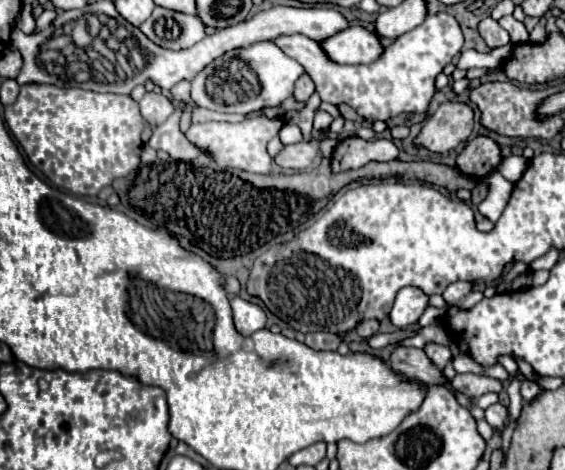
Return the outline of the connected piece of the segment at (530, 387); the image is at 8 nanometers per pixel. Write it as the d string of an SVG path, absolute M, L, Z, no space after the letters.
M523 381L521 385L521 397L525 401L531 401L533 397L537 397L541 393L541 387L535 383L535 381Z

